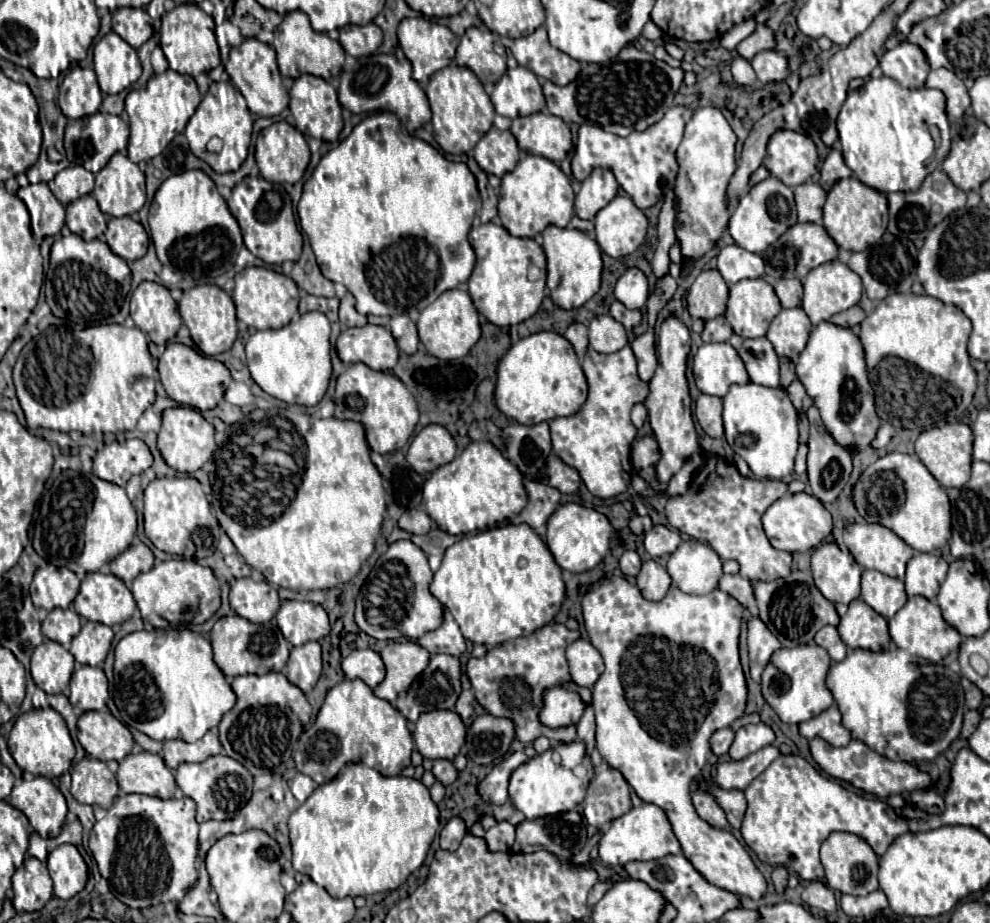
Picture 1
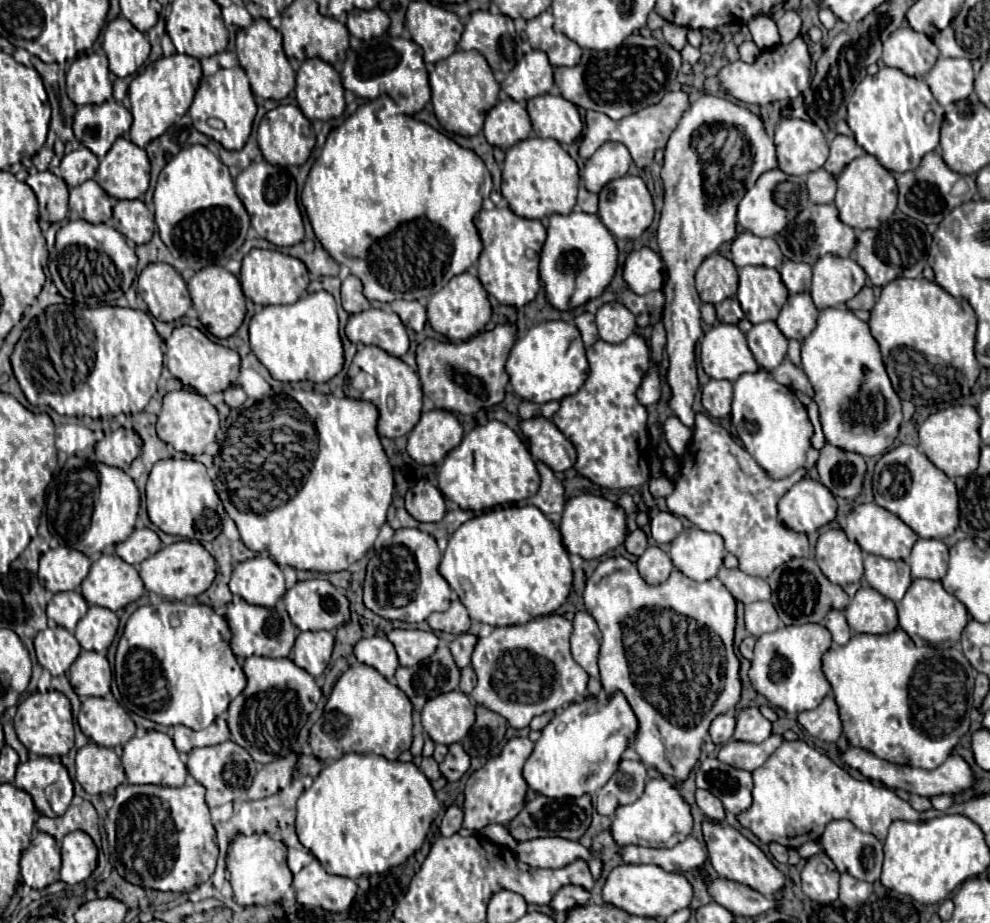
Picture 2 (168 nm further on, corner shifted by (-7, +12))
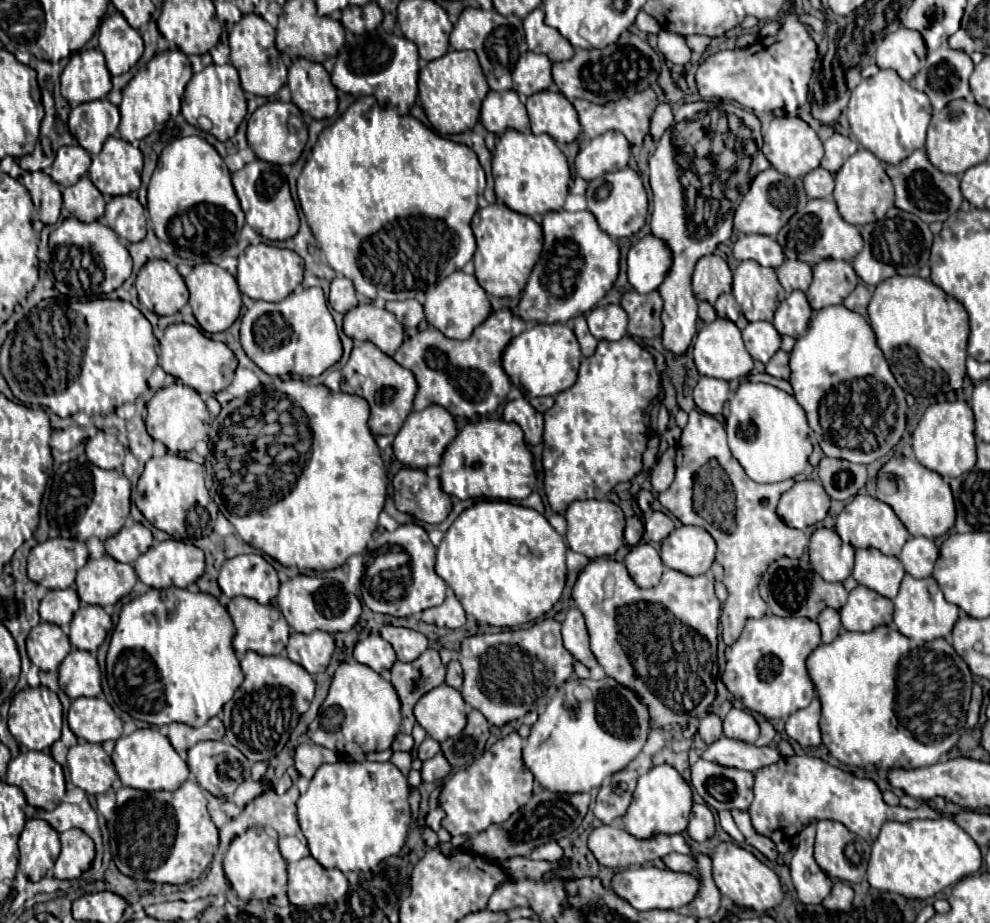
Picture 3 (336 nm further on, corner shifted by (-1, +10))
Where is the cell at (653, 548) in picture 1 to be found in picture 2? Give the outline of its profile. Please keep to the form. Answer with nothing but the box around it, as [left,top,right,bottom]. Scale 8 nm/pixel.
[650,511,682,543]

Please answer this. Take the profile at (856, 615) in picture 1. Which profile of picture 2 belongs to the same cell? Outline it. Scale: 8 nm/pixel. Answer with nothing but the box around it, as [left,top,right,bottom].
[844,587,898,633]

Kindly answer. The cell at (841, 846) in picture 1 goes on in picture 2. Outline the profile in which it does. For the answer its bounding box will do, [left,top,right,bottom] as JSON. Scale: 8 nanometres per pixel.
[820,819,884,881]

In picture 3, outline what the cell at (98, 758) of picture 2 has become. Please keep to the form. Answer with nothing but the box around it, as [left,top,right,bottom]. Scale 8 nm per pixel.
[68,741,118,795]

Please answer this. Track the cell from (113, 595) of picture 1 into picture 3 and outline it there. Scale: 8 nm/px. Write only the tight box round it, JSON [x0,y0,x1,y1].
[76,555,136,605]

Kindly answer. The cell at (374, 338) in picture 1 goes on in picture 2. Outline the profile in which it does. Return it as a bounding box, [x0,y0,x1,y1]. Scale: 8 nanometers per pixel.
[346,309,408,357]

